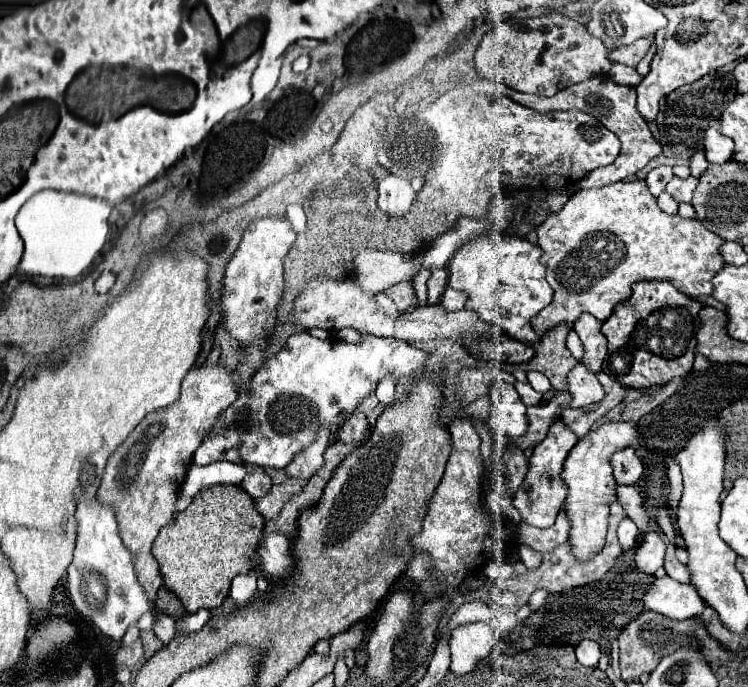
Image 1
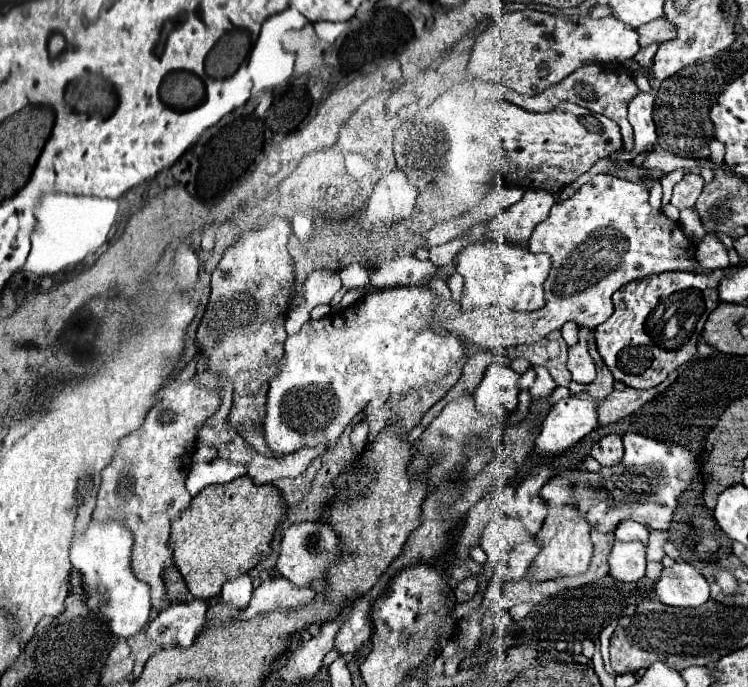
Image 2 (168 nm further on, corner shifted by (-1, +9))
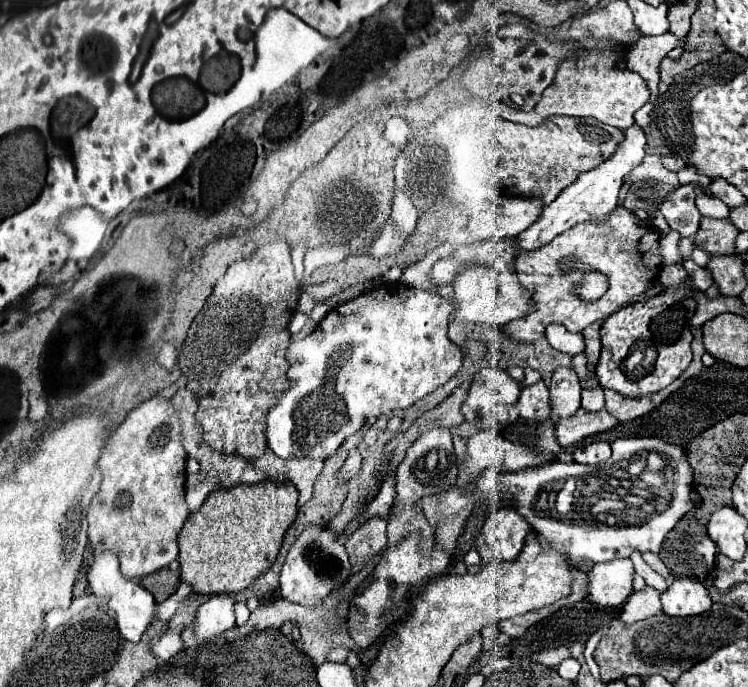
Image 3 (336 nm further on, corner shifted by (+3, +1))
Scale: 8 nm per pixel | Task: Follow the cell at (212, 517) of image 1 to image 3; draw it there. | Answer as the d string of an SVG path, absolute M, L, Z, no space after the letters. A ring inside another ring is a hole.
M262 480L254 486L232 486L210 492L202 508L188 516L184 528L178 534L182 580L188 582L198 594L234 594L250 588L254 580L264 574L276 560L288 526L296 520L298 492L292 484L280 484L274 480Z

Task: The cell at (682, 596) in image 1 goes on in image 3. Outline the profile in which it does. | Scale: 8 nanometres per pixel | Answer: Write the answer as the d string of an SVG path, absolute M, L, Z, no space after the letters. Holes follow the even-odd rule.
M678 578L672 586L662 594L662 610L668 616L696 616L706 612L712 606L712 598L708 590L690 578Z

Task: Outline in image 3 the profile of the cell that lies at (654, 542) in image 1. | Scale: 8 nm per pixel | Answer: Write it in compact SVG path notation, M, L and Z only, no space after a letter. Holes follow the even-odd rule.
M628 558L594 564L588 570L588 594L584 600L602 608L622 606L632 594L632 576L634 566Z

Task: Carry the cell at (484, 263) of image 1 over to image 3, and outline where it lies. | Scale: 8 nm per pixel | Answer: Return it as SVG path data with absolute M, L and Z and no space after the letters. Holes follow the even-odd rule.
M466 266L458 272L454 280L454 300L456 300L456 322L462 324L488 324L494 328L504 328L510 320L522 318L532 312L530 300L524 296L516 274L510 270L496 272L490 266Z

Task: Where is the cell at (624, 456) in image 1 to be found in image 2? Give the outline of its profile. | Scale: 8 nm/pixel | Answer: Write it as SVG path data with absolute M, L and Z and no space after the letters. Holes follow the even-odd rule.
M608 434L600 442L596 442L590 450L590 456L596 458L602 466L616 466L624 458L624 444L622 436L618 434Z

